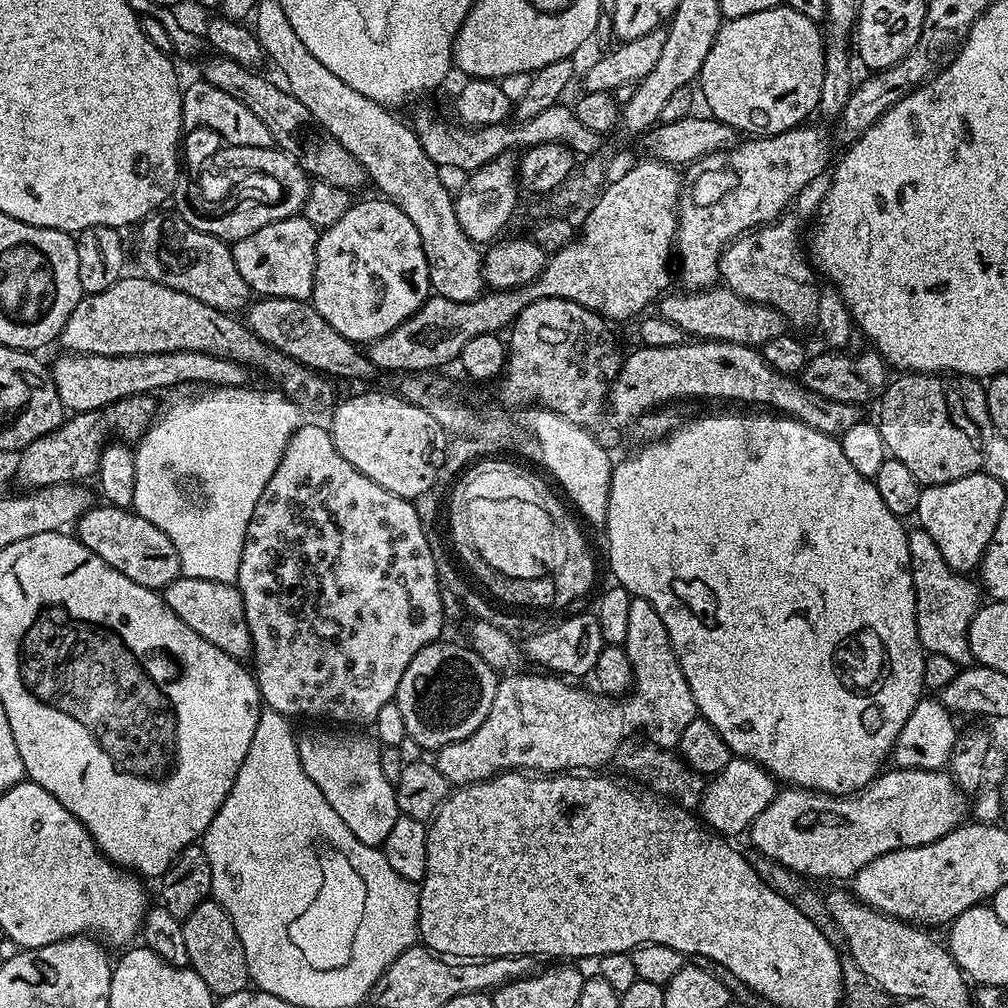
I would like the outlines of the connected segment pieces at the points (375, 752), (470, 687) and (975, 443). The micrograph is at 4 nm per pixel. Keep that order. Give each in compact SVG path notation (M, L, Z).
M328 730L332 732L300 732L296 745L298 758L302 758L302 770L310 774L310 782L322 790L322 798L334 806L334 814L346 822L346 830L366 842L366 846L380 848L386 842L386 834L399 818L400 807L396 801L396 789L382 774L381 745L371 735L355 736L352 730Z
M437 642L427 644L418 654L414 654L414 662L406 666L406 674L402 674L402 682L398 682L395 703L402 710L402 719L406 721L406 734L418 742L425 750L439 750L450 742L458 742L482 722L486 722L486 714L490 714L490 706L494 706L494 694L498 683L498 673L491 668L471 647L460 644L444 644Z
M909 372L900 374L879 393L880 433L887 455L902 462L921 486L949 484L958 478L981 471L984 466L986 438L994 434L992 419L988 413L988 394L979 379L955 374L933 374L931 372Z

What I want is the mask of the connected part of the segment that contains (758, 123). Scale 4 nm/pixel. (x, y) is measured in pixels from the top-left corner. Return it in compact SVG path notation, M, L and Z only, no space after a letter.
M787 6L724 20L714 38L714 46L710 46L710 54L706 54L706 62L702 62L698 77L700 92L712 111L709 113L726 126L735 128L737 133L752 138L777 136L788 128L803 125L807 121L804 119L817 111L822 90L826 40L821 29L819 32L816 28L819 28L817 21Z

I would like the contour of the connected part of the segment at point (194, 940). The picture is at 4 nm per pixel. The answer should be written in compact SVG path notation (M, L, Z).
M206 899L182 923L189 965L199 974L212 994L223 998L245 991L250 982L246 950L242 950L242 938L238 938L238 930L234 930L234 922L224 907L216 900Z

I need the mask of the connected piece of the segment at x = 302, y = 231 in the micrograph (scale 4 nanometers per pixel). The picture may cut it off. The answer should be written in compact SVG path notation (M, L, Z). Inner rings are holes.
M302 214L270 222L270 226L262 226L262 230L254 230L254 234L231 245L234 266L257 297L285 296L307 301L314 286L317 235L316 227Z

